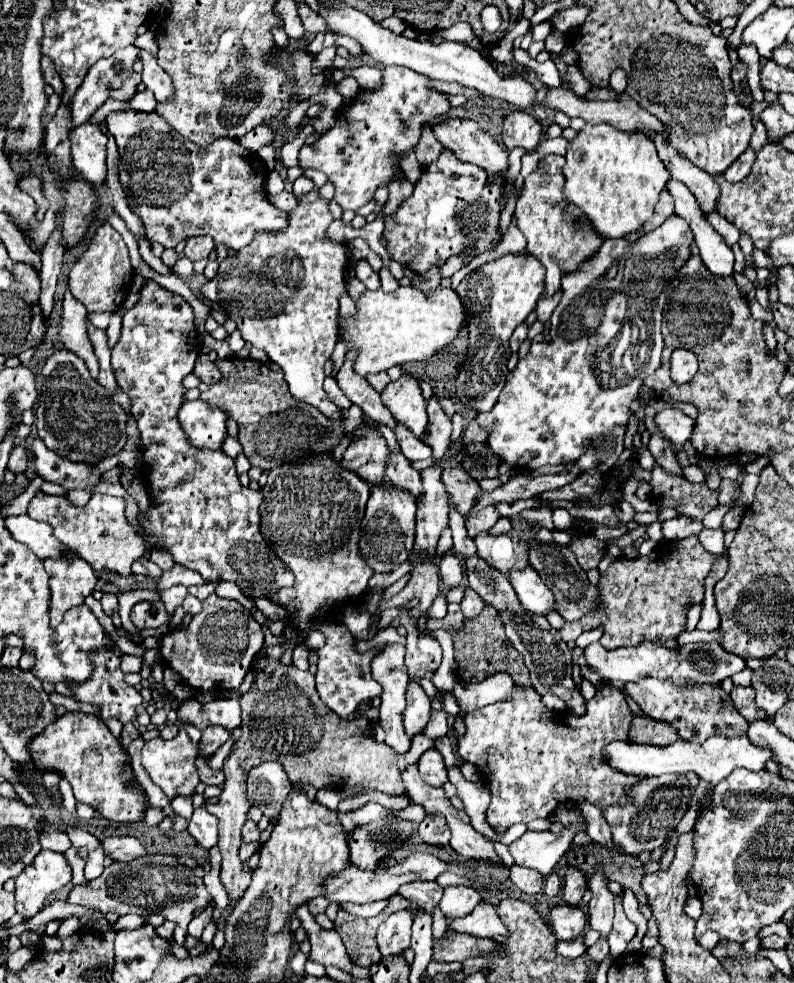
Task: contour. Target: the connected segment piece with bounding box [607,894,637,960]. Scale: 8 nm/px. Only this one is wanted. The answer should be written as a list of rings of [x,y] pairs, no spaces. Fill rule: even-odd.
[[[615,894],[615,922],[613,922],[611,934],[607,936],[613,960],[625,954],[625,948],[635,934],[637,934],[637,928],[633,922],[627,920],[623,910],[623,894]]]

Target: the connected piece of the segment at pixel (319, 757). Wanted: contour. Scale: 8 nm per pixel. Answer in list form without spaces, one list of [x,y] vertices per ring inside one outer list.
[[[263,658],[255,662],[257,678],[251,690],[241,698],[241,718],[243,736],[235,742],[231,754],[225,758],[223,772],[225,784],[215,806],[207,806],[211,814],[219,818],[219,850],[223,856],[221,864],[221,884],[227,888],[229,902],[237,902],[251,880],[251,874],[243,870],[239,860],[241,826],[247,818],[249,802],[245,800],[245,776],[249,768],[261,764],[261,760],[281,760],[291,784],[305,786],[309,798],[315,798],[319,788],[329,784],[353,788],[357,784],[371,786],[379,792],[399,796],[406,792],[401,776],[401,768],[391,746],[379,744],[371,736],[371,726],[361,718],[339,718],[329,706],[325,706],[315,690],[315,680],[311,672],[297,670],[295,666],[283,666],[279,660]]]

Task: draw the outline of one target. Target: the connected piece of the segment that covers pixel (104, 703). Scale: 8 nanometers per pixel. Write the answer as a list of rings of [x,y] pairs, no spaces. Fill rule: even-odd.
[[[103,646],[93,648],[89,652],[89,658],[93,662],[91,678],[81,682],[81,684],[67,684],[69,690],[73,692],[75,700],[99,706],[101,718],[117,718],[121,724],[129,724],[131,720],[135,720],[137,717],[136,707],[142,703],[143,699],[133,686],[129,686],[123,680],[123,672],[119,668],[119,658],[115,654],[109,654],[109,650],[103,648]]]

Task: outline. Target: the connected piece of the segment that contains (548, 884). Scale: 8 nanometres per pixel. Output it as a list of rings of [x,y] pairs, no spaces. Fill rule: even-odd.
[[[555,872],[549,874],[549,876],[545,878],[545,894],[547,894],[547,896],[557,896],[557,894],[559,894],[559,888],[561,888],[559,876],[557,876]]]

